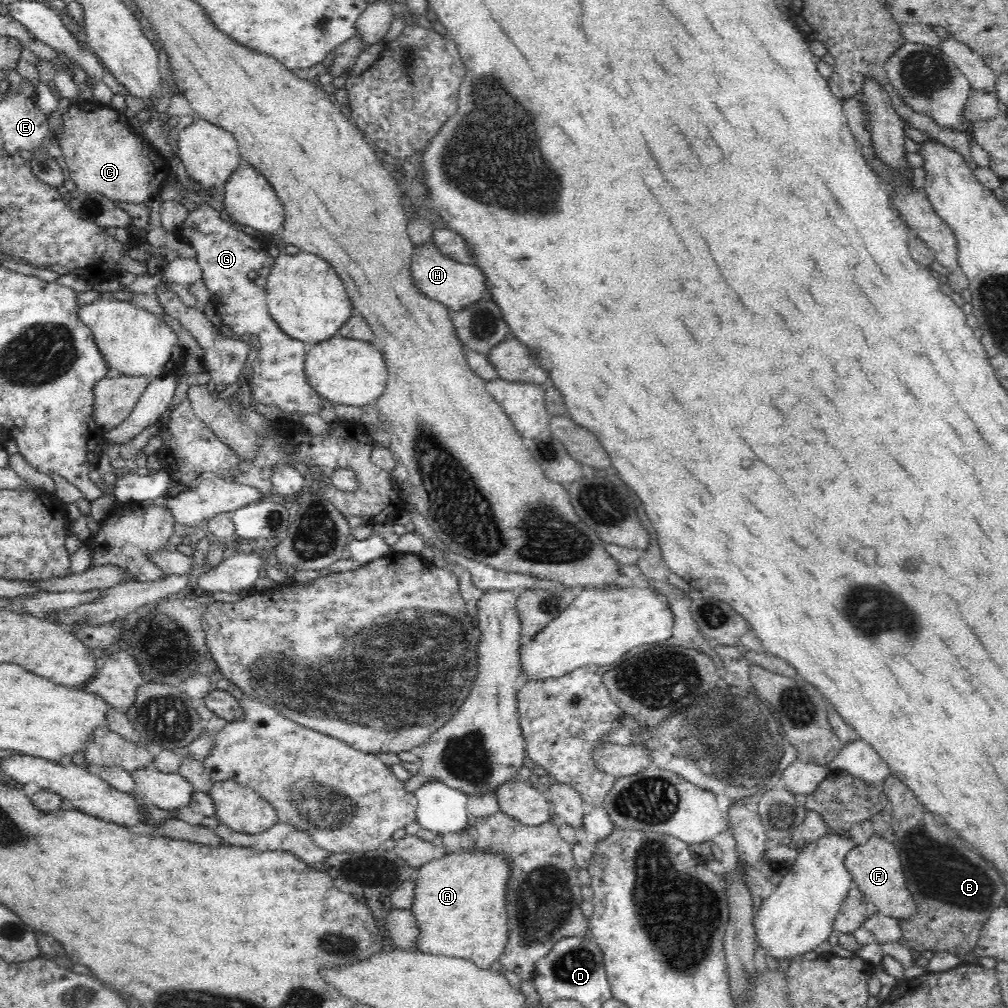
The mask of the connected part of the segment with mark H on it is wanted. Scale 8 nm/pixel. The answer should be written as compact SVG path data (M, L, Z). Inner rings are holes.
M430 240L418 244L412 254L412 276L416 286L432 300L444 303L451 312L462 310L472 302L478 302L487 288L487 278L479 266L464 264L444 254L437 244Z

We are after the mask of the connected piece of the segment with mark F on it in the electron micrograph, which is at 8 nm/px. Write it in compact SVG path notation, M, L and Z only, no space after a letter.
M874 834L866 843L856 845L851 852L848 852L845 867L852 876L852 881L858 884L864 900L867 903L872 902L880 914L900 919L908 918L916 912L916 902L906 885L898 850L887 839Z

